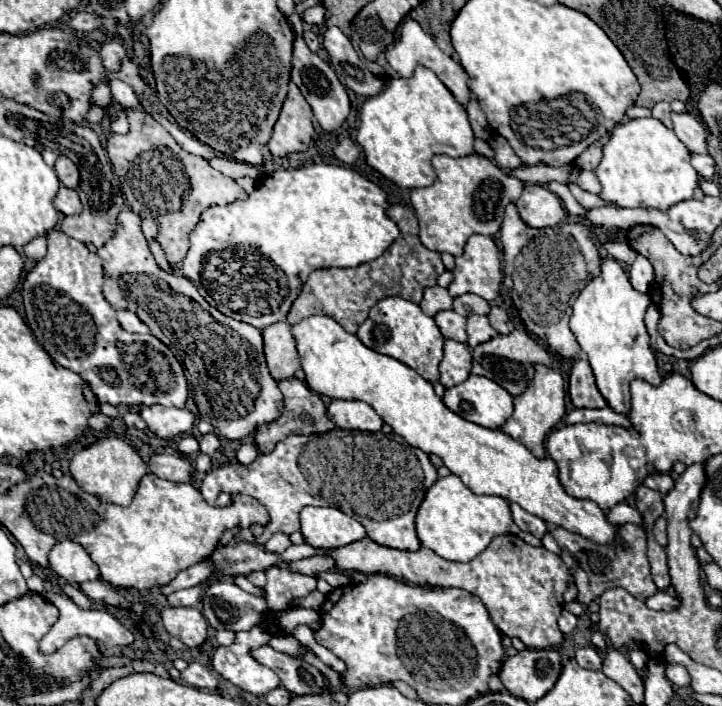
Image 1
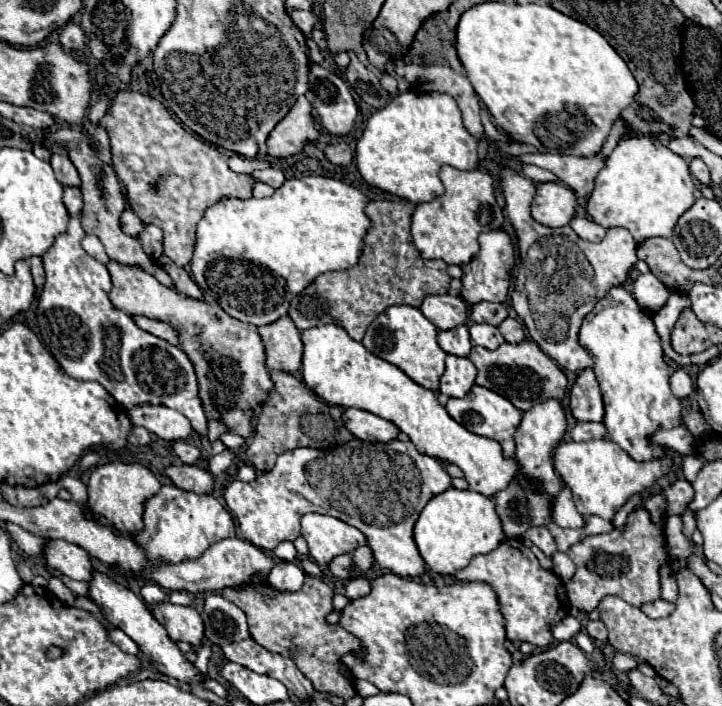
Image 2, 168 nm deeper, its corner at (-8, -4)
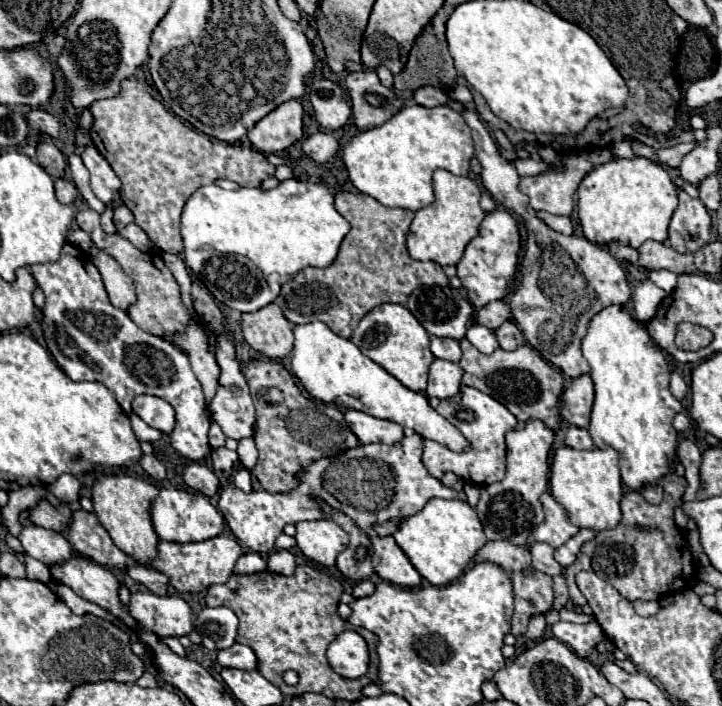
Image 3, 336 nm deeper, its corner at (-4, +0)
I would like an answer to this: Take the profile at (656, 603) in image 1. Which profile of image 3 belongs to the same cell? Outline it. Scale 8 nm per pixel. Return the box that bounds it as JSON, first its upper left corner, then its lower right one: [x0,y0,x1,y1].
[634,600,660,616]

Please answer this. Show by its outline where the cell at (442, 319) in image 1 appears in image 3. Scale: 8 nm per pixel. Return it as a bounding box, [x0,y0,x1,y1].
[430,338,462,362]

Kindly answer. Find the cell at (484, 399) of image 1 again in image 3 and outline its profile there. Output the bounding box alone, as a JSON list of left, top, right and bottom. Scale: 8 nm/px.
[422,386,518,486]

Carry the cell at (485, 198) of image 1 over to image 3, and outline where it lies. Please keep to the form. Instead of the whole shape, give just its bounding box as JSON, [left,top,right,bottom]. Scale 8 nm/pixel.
[408,170,486,266]

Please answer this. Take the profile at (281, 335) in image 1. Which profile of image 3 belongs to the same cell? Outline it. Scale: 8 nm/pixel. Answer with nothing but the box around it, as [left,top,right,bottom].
[242,304,294,360]

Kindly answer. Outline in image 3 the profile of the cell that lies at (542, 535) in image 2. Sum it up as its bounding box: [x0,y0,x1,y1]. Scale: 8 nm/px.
[532,542,562,576]

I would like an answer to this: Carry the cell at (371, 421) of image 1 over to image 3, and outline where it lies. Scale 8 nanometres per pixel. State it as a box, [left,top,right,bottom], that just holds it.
[344,410,404,444]

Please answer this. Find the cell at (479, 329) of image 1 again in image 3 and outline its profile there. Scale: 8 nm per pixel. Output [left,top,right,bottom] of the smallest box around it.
[466,324,498,354]

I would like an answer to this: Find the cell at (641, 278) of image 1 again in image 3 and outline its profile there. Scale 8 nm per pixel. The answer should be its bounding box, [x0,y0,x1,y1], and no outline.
[632,280,666,324]

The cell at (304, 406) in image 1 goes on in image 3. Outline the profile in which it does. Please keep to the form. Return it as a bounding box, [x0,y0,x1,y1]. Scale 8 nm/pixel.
[244,360,360,492]

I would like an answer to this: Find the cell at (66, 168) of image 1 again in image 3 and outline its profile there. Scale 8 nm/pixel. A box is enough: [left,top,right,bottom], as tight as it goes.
[36,142,66,178]

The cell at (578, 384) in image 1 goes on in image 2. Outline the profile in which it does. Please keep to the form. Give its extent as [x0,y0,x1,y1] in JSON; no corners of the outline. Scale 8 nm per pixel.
[570,368,604,422]

